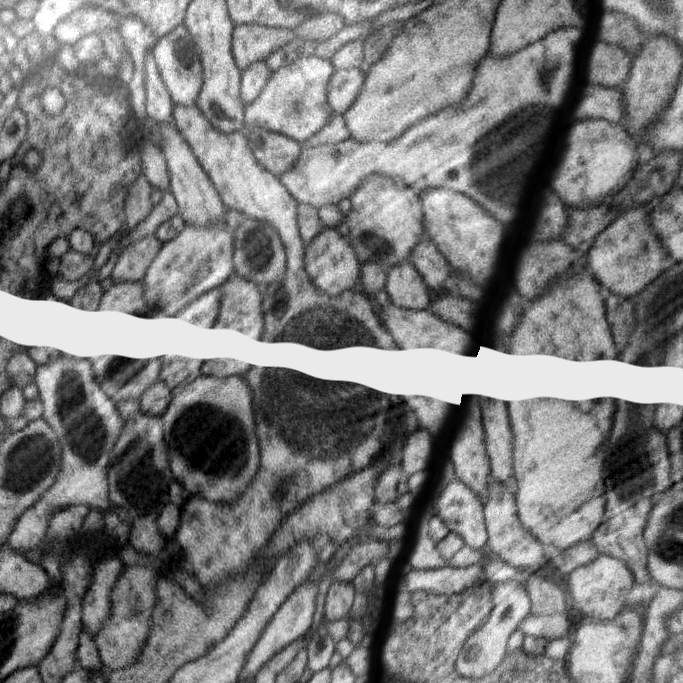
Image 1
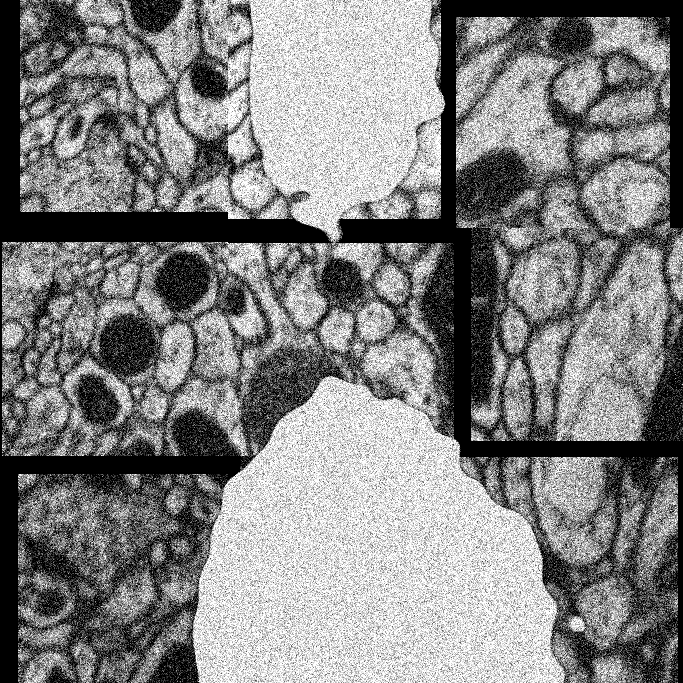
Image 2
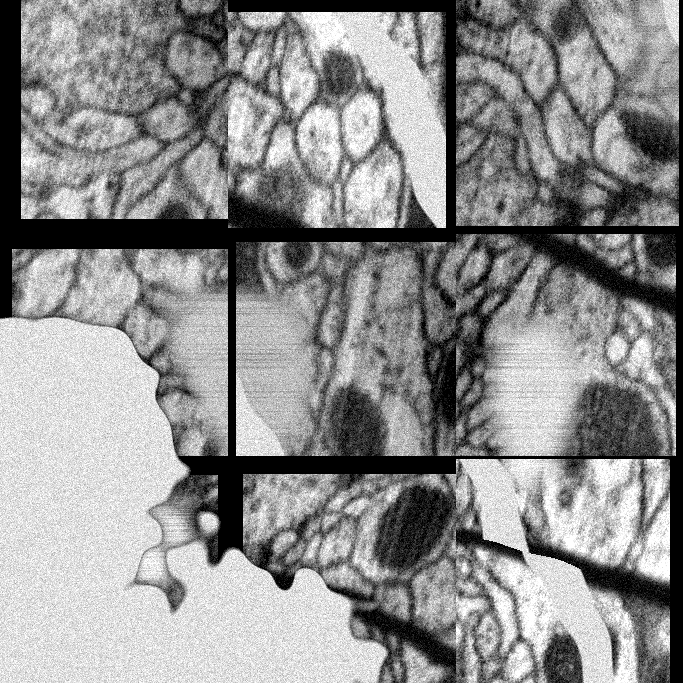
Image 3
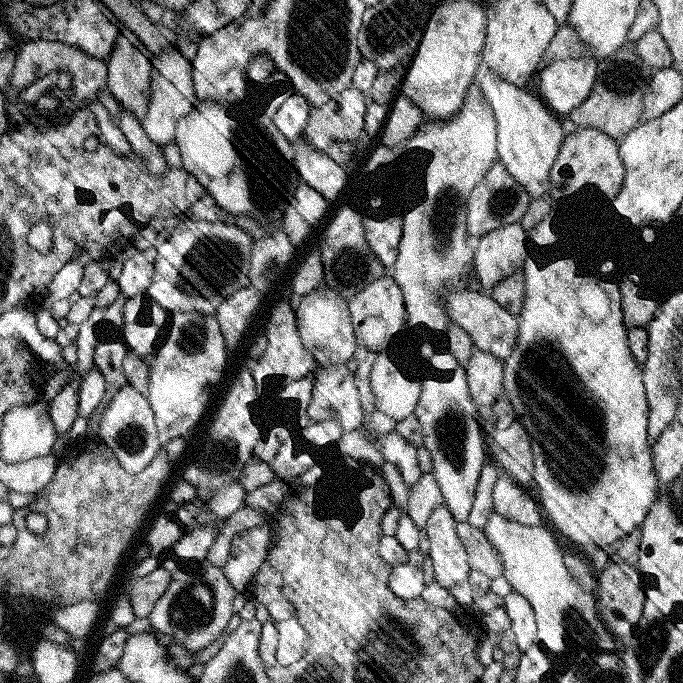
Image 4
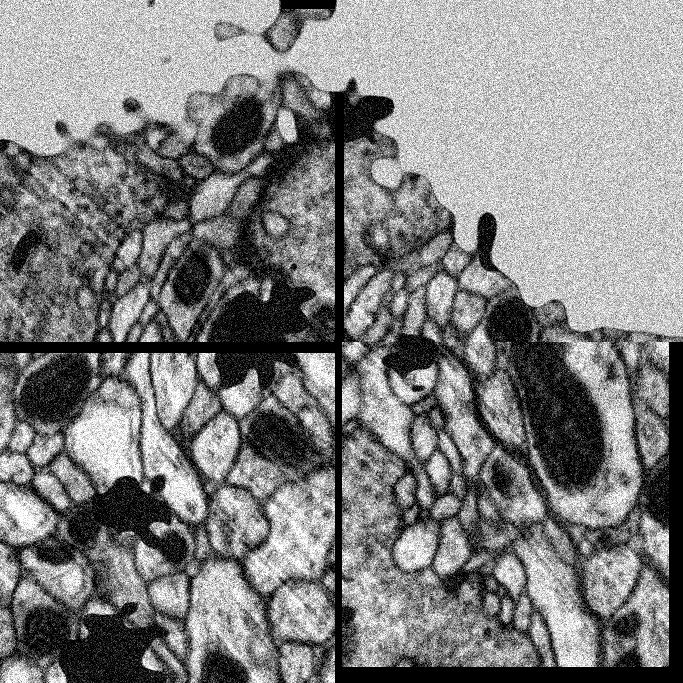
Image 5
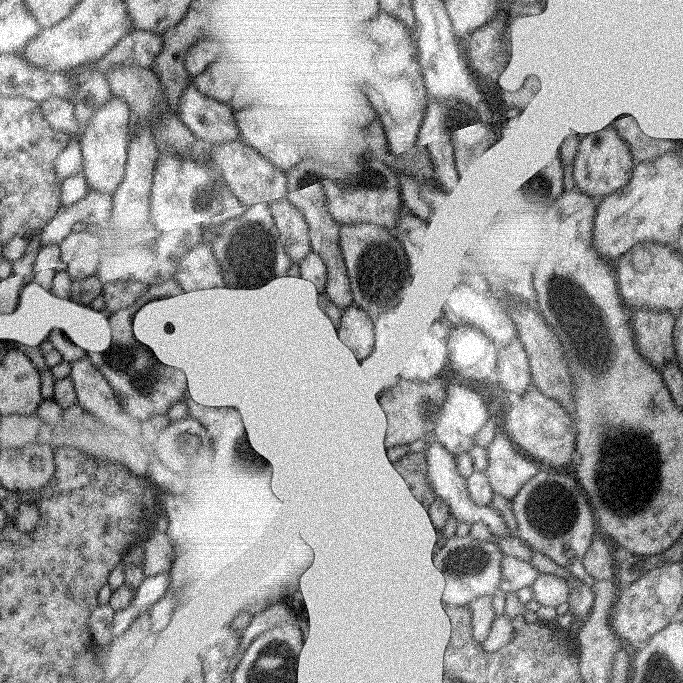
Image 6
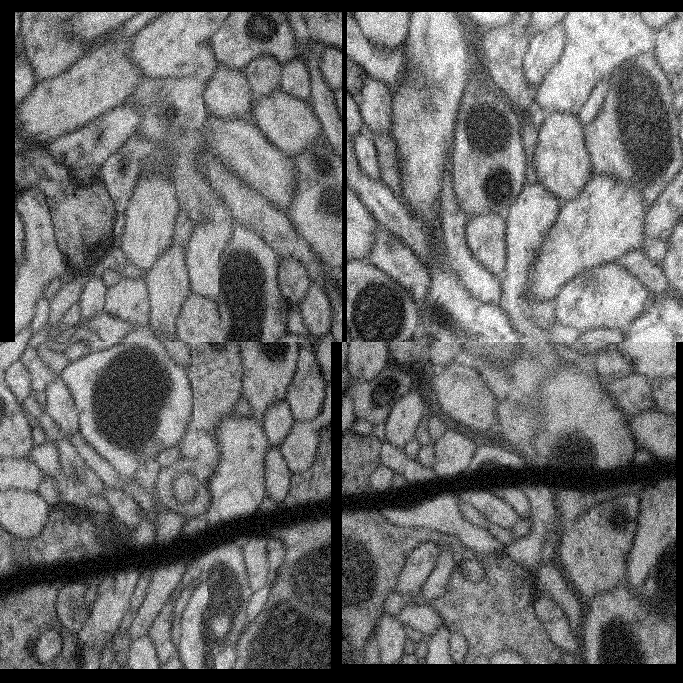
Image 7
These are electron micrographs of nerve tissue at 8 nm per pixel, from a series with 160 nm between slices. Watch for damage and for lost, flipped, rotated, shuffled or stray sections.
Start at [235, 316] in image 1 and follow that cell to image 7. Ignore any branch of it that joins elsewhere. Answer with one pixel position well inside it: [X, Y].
[201, 329]

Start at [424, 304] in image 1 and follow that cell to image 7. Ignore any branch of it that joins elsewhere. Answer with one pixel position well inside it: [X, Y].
[369, 351]

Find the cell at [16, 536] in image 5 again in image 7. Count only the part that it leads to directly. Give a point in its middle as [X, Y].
[289, 123]

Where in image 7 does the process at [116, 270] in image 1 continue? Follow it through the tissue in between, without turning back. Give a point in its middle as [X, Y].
[130, 300]

